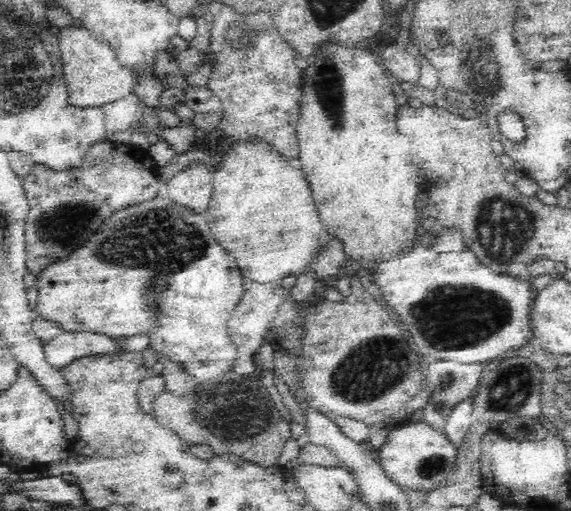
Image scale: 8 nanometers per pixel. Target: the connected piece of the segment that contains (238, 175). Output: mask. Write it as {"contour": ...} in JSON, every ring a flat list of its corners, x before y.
{"contour":[[238,142,221,151,224,165,213,173,213,192,205,215,211,236,236,259,246,280,279,285,284,277,308,273,312,268,312,257,320,249,320,231,324,225,300,166,290,164,286,156,264,144]]}

